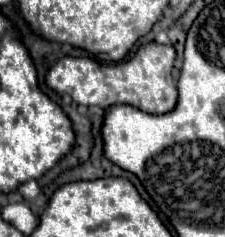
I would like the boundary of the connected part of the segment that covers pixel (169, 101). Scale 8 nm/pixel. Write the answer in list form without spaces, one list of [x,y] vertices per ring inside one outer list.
[[[149,44],[119,64],[101,64],[87,56],[83,58],[61,58],[47,74],[47,86],[59,94],[71,94],[77,104],[99,106],[103,110],[115,104],[129,104],[149,114],[167,114],[177,104],[177,86],[171,78],[175,64],[175,48],[163,44]]]

